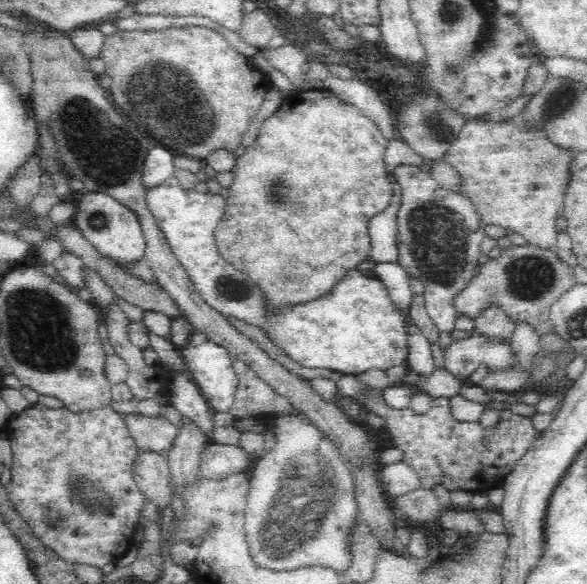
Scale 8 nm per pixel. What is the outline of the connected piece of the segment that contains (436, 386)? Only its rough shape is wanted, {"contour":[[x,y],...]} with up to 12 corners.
{"contour":[[409,365],[399,383],[433,399],[459,395],[463,379],[447,369],[421,377]]}

